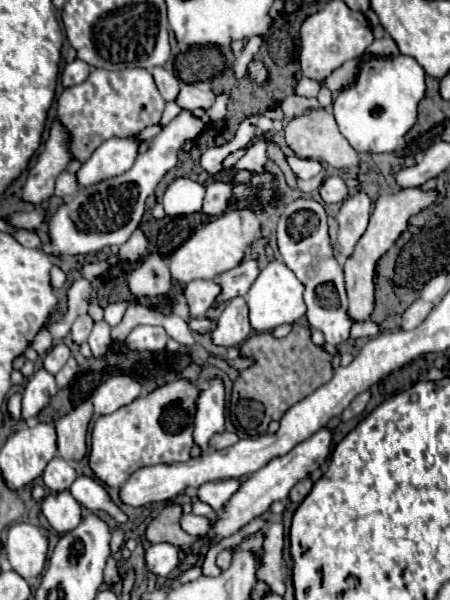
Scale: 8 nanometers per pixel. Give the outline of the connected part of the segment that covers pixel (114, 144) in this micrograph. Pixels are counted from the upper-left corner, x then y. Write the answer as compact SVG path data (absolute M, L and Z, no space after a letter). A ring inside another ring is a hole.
M110 138L94 150L94 154L76 172L78 188L94 186L102 180L124 174L138 156L138 140L134 138Z

